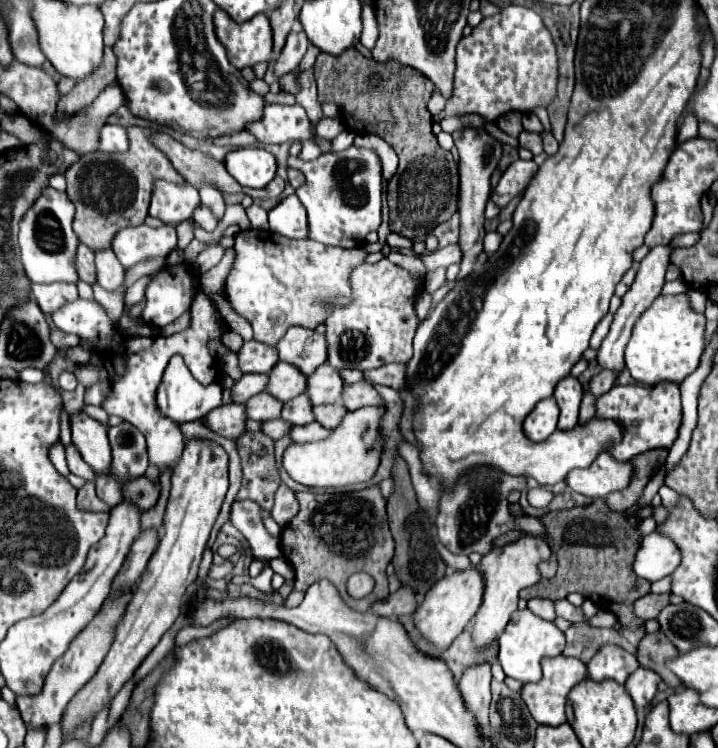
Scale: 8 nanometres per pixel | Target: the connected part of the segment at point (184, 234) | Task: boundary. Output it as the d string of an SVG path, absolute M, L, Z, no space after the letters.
M190 218L182 222L176 230L178 230L178 248L182 248L182 250L184 250L184 248L186 248L194 238L192 219Z

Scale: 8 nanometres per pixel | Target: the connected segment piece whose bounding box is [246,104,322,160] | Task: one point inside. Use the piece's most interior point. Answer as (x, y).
(279, 123)

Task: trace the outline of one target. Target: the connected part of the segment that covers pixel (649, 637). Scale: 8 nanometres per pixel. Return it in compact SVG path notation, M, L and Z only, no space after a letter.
M654 632L654 634L646 634L640 644L638 644L638 652L636 652L636 658L638 662L656 672L668 686L672 686L674 690L678 690L682 684L680 680L676 680L676 676L672 672L668 672L664 668L664 660L668 658L674 658L678 656L680 652L676 650L676 646L664 636L664 632Z

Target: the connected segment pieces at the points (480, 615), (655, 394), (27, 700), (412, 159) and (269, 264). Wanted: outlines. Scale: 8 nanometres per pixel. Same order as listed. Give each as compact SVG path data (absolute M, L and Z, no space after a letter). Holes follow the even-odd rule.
M526 536L526 538L522 538L516 544L510 544L506 548L490 550L480 560L480 564L476 564L476 570L482 574L482 580L484 580L482 606L478 608L478 612L474 616L474 624L472 624L472 640L474 640L476 650L486 650L496 638L500 638L510 616L516 612L518 592L522 588L536 584L542 578L538 564L550 560L550 556L552 556L552 552L550 552L546 542L542 542L540 538Z
M662 382L652 388L634 386L614 386L610 392L596 400L596 418L614 420L622 426L622 440L614 444L606 444L606 452L620 462L628 462L632 456L642 454L654 448L670 448L678 436L678 428L682 422L682 406L680 406L680 390L672 382Z
M128 592L128 596L124 596L124 600L120 600L120 604L104 604L104 606L100 608L100 612L96 614L96 618L74 638L74 642L70 644L68 652L66 652L60 660L56 660L56 664L52 666L50 674L46 676L44 688L42 688L40 694L36 694L36 696L20 696L20 694L18 694L18 696L16 696L16 706L18 706L20 714L22 714L22 720L24 720L28 726L32 726L34 730L46 732L50 724L56 724L56 722L60 720L60 716L62 716L62 712L64 712L64 708L66 708L66 704L74 698L74 694L76 694L84 684L88 684L90 678L98 672L100 660L104 660L104 652L108 652L108 640L112 640L112 624L116 624L116 620L124 614L124 604L128 604L128 598L132 598L130 592Z
M348 48L340 56L318 54L314 76L318 82L320 104L334 102L340 108L340 118L348 130L356 134L376 134L398 154L398 170L388 182L392 232L410 240L420 240L458 212L458 164L448 150L440 148L432 132L432 116L426 104L434 88L426 76L400 64L374 62L356 52L356 48ZM372 72L382 74L382 86L378 90L368 90L364 84L364 78Z
M270 230L240 232L236 236L234 250L236 250L236 260L226 280L226 296L232 308L252 324L254 338L270 346L276 344L284 336L284 332L292 326L302 326L308 330L314 330L316 326L320 326L326 316L326 310L322 308L322 304L324 302L334 304L334 300L346 302L350 298L348 276L352 268L362 264L366 258L364 248L334 248L334 246L316 244L314 240L292 240L280 234L272 234Z

